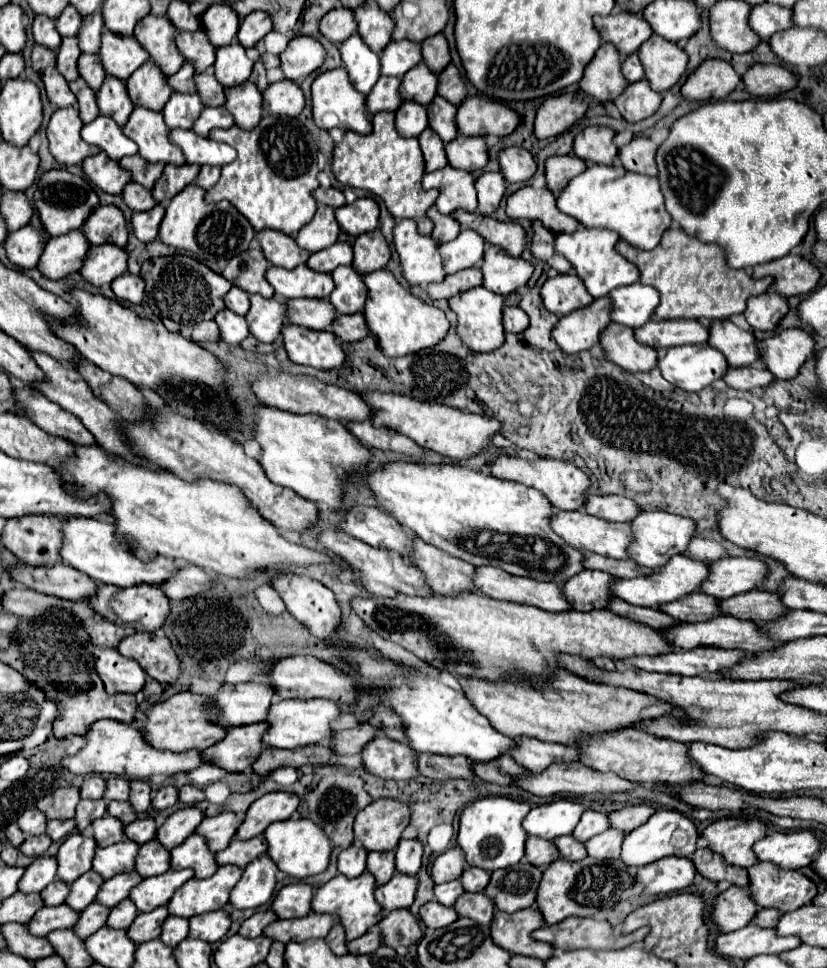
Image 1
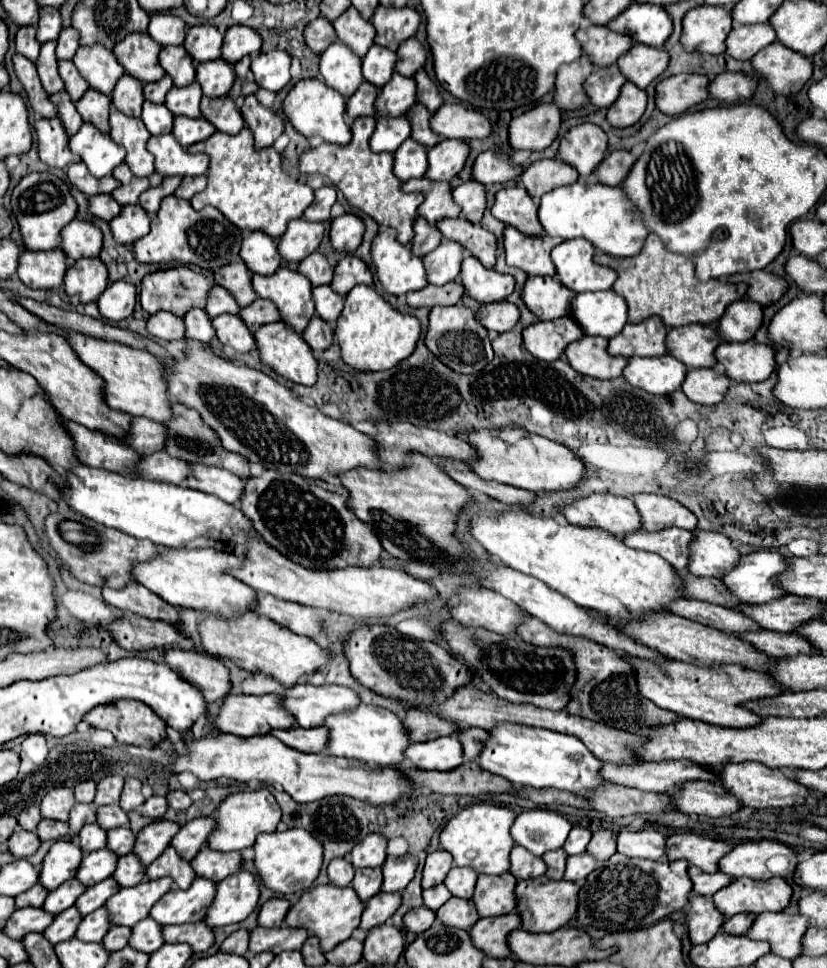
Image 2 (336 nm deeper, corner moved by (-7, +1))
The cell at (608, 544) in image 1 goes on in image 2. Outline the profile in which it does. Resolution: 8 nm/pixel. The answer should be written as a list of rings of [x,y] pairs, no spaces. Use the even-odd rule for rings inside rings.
[[[661,529],[661,531],[633,531],[623,537],[623,543],[633,549],[643,549],[661,555],[675,571],[687,569],[687,545],[691,541],[691,531],[685,529]]]

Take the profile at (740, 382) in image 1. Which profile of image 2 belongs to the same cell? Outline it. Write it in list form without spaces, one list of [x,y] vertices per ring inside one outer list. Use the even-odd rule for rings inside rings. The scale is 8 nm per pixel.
[[[691,369],[683,381],[683,393],[701,405],[717,405],[727,395],[731,387],[731,379],[723,375],[719,369]]]

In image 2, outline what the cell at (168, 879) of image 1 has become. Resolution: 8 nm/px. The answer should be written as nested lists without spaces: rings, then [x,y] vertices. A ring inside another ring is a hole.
[[[163,877],[163,879],[151,879],[143,881],[131,889],[121,889],[111,897],[105,907],[109,909],[109,919],[113,925],[127,925],[133,927],[141,919],[149,917],[149,911],[153,903],[163,897],[167,891],[171,891],[173,879]]]

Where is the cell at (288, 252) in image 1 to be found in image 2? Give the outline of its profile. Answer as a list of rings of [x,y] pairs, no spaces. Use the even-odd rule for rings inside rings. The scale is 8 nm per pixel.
[[[253,231],[245,235],[241,245],[241,257],[253,273],[261,275],[275,273],[283,263],[277,249],[277,239],[263,235],[263,231]]]

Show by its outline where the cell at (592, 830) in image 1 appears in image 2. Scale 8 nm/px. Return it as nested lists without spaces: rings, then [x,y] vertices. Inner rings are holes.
[[[573,827],[563,849],[567,851],[567,855],[579,855],[587,849],[587,843],[591,841],[591,831],[585,827]]]

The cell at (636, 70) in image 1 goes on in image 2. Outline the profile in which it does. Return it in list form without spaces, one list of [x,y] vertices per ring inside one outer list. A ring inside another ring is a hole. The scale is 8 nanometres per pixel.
[[[609,65],[609,67],[595,69],[593,75],[587,77],[585,89],[587,89],[587,95],[595,107],[607,109],[607,107],[611,107],[611,103],[615,103],[621,87],[625,83],[627,81],[623,79],[623,73],[619,71],[619,67]]]

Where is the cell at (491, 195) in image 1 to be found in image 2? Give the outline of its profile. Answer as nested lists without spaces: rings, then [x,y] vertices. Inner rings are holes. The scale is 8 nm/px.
[[[471,179],[467,183],[461,183],[457,189],[453,189],[453,199],[455,203],[461,205],[461,213],[467,221],[471,223],[481,223],[485,203],[487,203],[487,189],[483,183]]]

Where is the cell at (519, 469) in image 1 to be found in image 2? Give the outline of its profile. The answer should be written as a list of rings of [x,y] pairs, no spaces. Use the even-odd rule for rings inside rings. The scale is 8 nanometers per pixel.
[[[591,493],[559,507],[561,515],[573,525],[595,525],[623,539],[629,531],[641,529],[637,507],[631,497],[611,493]]]

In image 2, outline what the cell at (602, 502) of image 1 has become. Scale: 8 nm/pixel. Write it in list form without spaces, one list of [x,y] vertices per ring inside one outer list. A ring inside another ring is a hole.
[[[639,493],[633,497],[633,501],[641,515],[641,525],[647,531],[659,531],[665,527],[679,527],[691,531],[697,527],[695,515],[675,499],[669,499],[665,495]]]

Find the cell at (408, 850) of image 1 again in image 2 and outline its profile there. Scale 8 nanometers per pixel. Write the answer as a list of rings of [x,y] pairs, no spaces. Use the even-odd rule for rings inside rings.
[[[407,853],[403,857],[387,857],[383,863],[383,891],[403,891],[415,877],[417,863]]]

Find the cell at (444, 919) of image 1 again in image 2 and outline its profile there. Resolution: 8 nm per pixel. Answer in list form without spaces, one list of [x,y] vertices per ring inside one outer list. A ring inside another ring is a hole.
[[[425,905],[423,907],[415,907],[403,917],[403,923],[405,923],[407,931],[413,931],[413,933],[419,935],[419,933],[427,931],[435,923],[435,913],[431,909],[427,909]]]

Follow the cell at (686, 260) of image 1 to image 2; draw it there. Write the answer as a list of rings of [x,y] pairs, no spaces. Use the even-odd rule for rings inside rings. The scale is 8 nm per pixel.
[[[649,235],[645,247],[635,257],[615,259],[613,255],[603,255],[603,251],[595,251],[593,257],[597,263],[615,267],[619,279],[615,281],[613,289],[627,301],[629,305],[629,321],[641,323],[651,315],[659,315],[667,327],[683,327],[689,323],[703,323],[711,325],[719,321],[723,311],[733,303],[745,297],[747,285],[727,283],[727,281],[707,281],[701,283],[695,275],[693,259],[687,255],[679,255],[667,251],[663,241],[657,235]]]

